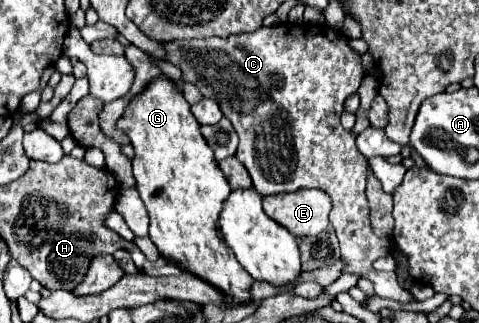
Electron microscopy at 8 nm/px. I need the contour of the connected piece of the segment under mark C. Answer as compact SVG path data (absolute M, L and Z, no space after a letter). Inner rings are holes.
M275 25L275 27L261 27L259 31L255 33L241 33L241 35L231 35L231 37L209 37L209 39L189 39L189 41L173 41L173 43L163 43L167 49L169 49L169 61L177 67L181 67L183 71L183 81L191 81L195 83L203 97L209 97L209 99L215 99L223 111L223 115L233 123L237 135L239 135L239 147L237 147L237 153L235 157L245 165L245 169L249 171L251 179L253 179L253 187L257 189L257 193L261 195L275 195L275 193L293 193L293 191L299 191L299 189L321 189L325 191L329 197L331 197L331 203L333 203L333 209L329 213L329 221L331 225L335 227L335 233L339 237L339 243L341 243L341 257L345 261L345 269L343 273L357 273L369 281L373 281L375 285L375 295L379 297L389 297L389 299L395 299L395 301L401 301L401 303L411 303L413 297L409 295L407 289L403 289L399 283L397 283L397 275L395 271L391 273L381 273L381 271L373 271L373 261L379 259L379 257L385 257L389 255L389 249L387 249L387 241L377 237L371 229L371 223L369 223L369 203L367 203L367 197L365 197L365 185L367 185L367 159L365 155L357 155L357 147L355 147L355 133L353 131L347 131L343 129L339 117L343 113L343 103L349 95L357 93L359 85L361 85L361 79L363 79L363 65L361 65L361 55L355 53L349 43L349 39L339 31L339 29L333 29L329 25L319 25L317 27L309 27L309 25Z

